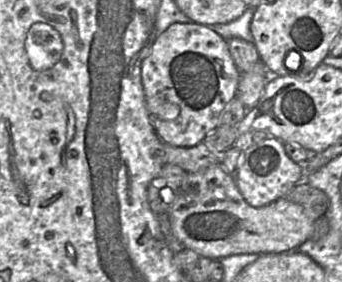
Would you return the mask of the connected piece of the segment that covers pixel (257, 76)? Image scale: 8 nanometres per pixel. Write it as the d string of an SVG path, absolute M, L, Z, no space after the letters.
M259 60L251 70L240 73L237 98L243 103L247 109L255 108L262 96L266 84L273 78L278 77L261 61Z

